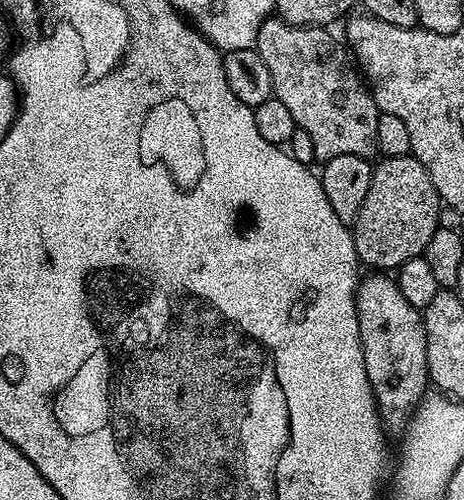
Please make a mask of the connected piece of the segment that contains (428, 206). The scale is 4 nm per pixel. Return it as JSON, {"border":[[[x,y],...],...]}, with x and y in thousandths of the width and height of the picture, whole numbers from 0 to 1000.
{"border":[[[888,310],[879,314],[821,314],[815,324],[804,330],[800,374],[791,374],[791,398],[782,398],[782,414],[774,414],[769,444],[756,452],[756,464],[761,468],[761,484],[765,486],[769,518],[780,532],[797,530],[797,534],[804,536],[797,540],[804,542],[853,542],[864,536],[869,526],[877,526],[877,518],[894,518],[897,514],[905,514],[914,508],[920,486],[929,486],[929,470],[938,470],[938,462],[946,456],[942,440],[946,438],[946,422],[955,414],[955,404],[950,400],[950,392],[942,386],[938,366],[929,366],[929,350],[920,350],[920,334],[912,334],[912,326],[903,326],[903,318],[899,314]]]}

